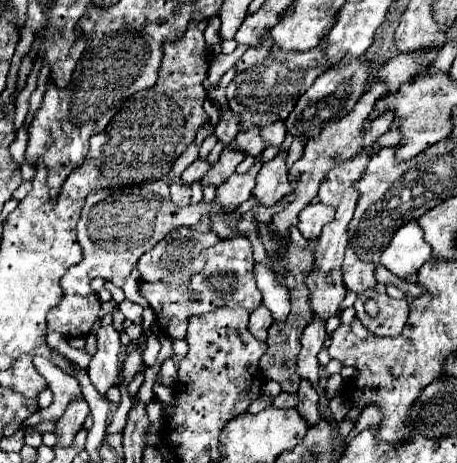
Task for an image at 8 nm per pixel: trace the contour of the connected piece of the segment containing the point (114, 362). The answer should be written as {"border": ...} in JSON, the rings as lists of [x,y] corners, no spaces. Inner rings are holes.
{"border":[[[113,325],[100,327],[96,335],[98,335],[98,353],[92,357],[88,365],[88,375],[96,391],[102,391],[104,395],[114,386],[114,381],[120,373],[120,335]]]}

